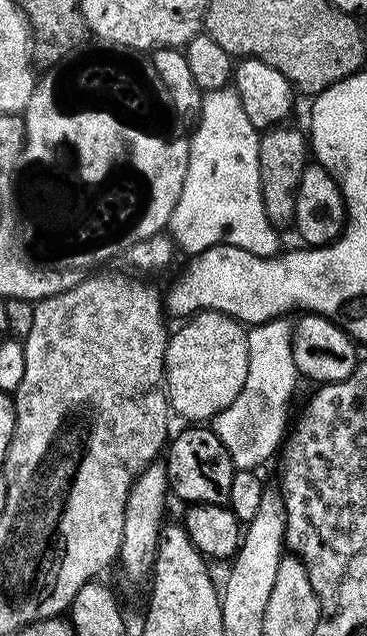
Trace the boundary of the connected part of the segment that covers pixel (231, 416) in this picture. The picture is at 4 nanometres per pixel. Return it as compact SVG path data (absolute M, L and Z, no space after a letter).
M281 316L272 319L271 322L261 322L253 325L248 330L248 355L250 364L246 368L246 384L242 384L242 392L214 419L214 429L216 434L226 444L226 452L230 452L232 464L237 470L256 470L271 456L279 451L282 441L286 436L286 429L290 422L288 418L288 401L292 398L292 393L296 390L296 380L298 373L294 364L294 357L291 352L291 340L293 323L287 322L287 317Z

